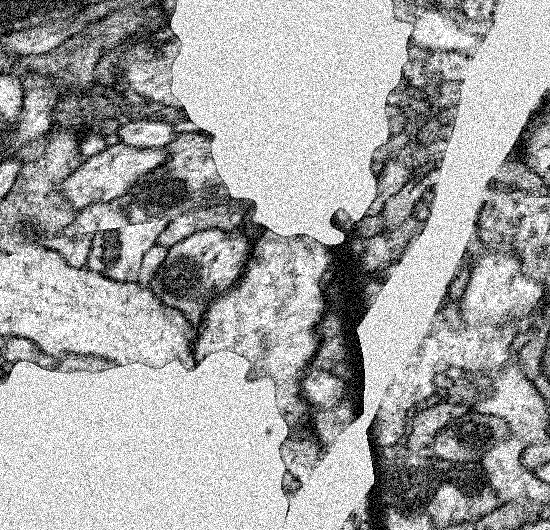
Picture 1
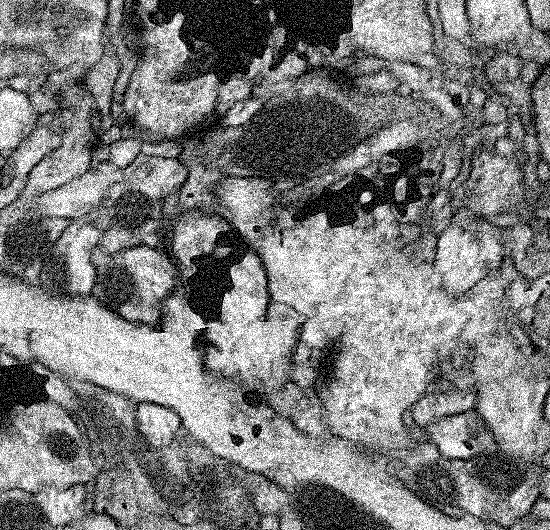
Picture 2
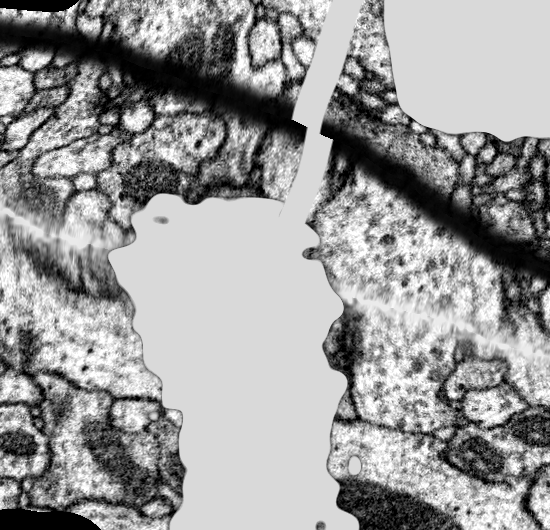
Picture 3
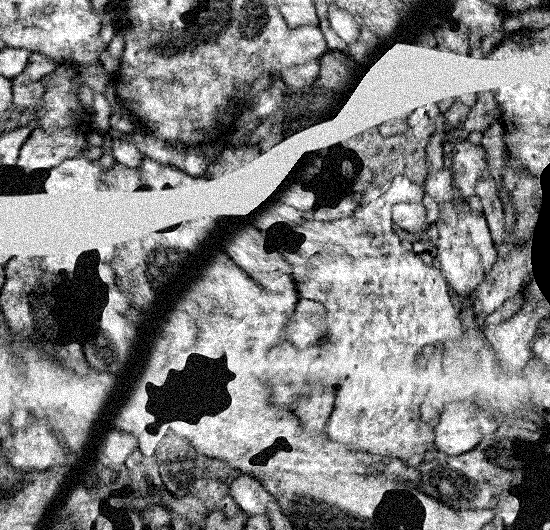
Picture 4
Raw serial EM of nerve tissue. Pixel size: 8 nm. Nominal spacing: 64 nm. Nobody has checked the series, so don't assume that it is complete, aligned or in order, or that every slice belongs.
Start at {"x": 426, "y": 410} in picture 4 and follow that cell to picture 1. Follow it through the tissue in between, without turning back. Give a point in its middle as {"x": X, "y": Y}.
{"x": 427, "y": 425}

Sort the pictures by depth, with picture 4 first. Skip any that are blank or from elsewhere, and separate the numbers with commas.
4, 3, 2, 1

